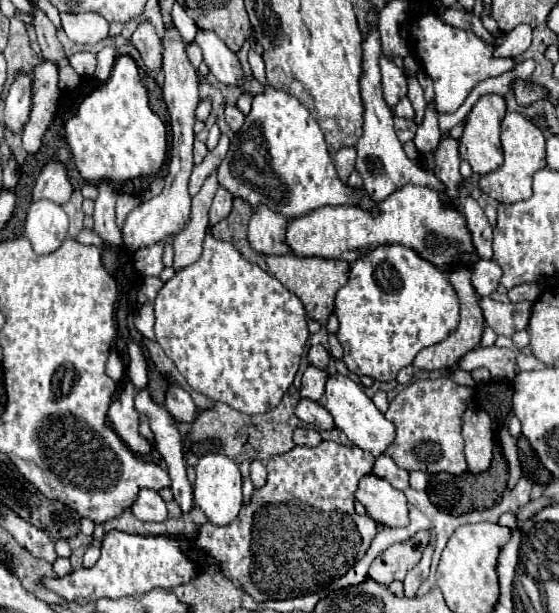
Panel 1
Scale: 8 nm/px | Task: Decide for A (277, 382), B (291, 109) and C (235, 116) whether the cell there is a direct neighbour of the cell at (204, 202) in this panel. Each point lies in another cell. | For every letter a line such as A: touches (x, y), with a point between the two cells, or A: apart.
A: touches (197, 259)
B: touches (217, 178)
C: apart

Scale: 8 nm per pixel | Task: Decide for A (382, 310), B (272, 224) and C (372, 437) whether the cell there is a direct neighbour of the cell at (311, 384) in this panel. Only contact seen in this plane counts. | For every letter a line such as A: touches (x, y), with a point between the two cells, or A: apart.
A: apart
B: apart
C: touches (324, 388)

